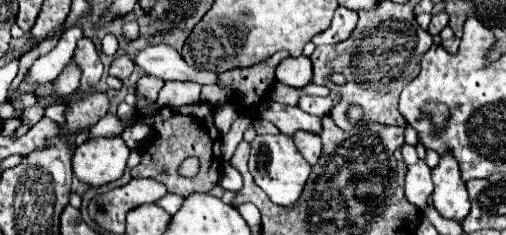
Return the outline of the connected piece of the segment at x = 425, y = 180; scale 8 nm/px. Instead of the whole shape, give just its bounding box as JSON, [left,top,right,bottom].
[405,160,433,212]

